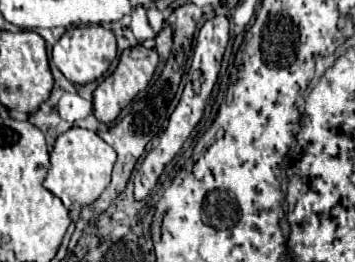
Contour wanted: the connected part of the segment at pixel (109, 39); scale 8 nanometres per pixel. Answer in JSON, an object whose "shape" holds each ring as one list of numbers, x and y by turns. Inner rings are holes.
{"shape":[[87,25,87,27,71,27,63,33,63,37,53,47,53,63,71,83,93,83,97,81,111,65,117,55,117,43,111,29,103,25]]}

